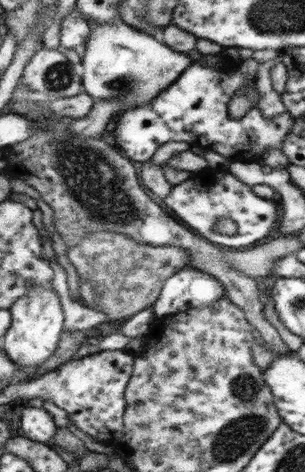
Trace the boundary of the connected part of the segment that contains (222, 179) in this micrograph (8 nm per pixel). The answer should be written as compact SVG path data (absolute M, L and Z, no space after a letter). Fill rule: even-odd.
M208 167L194 173L186 182L174 186L164 198L164 204L190 228L194 228L200 237L222 248L233 250L239 246L254 246L260 238L274 235L279 219L278 206L272 199L258 197L248 184L240 182L229 171L209 171ZM224 218L230 218L236 223L237 229L234 234L225 235L215 229L216 223Z

